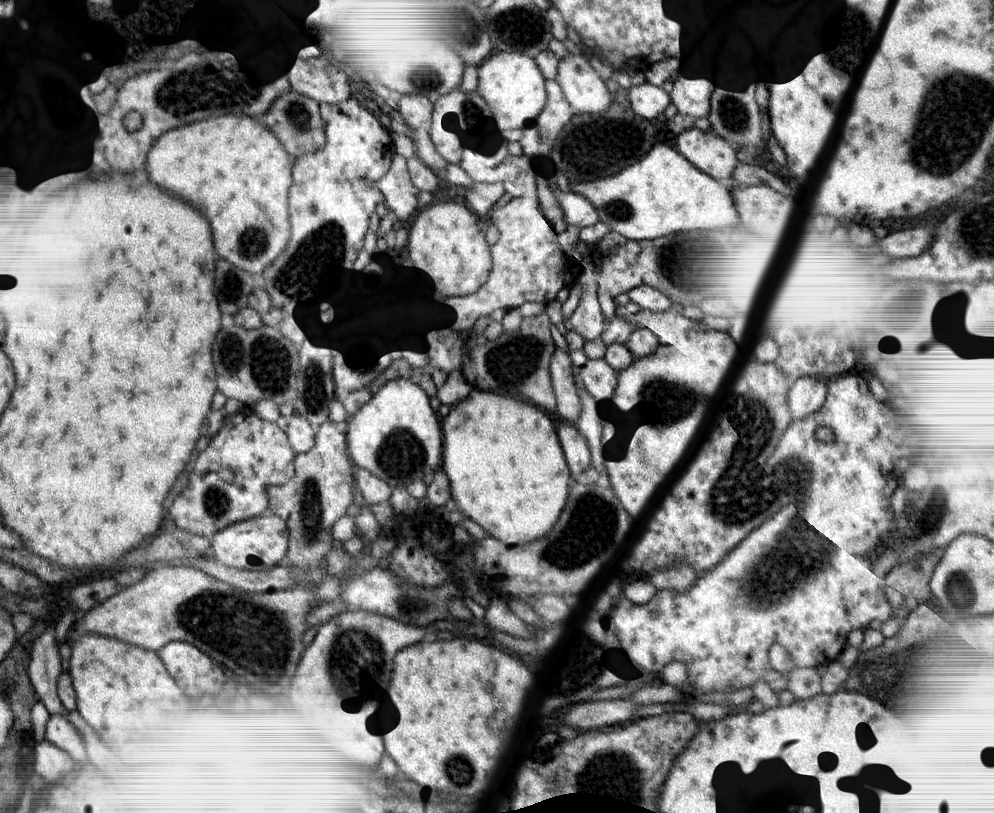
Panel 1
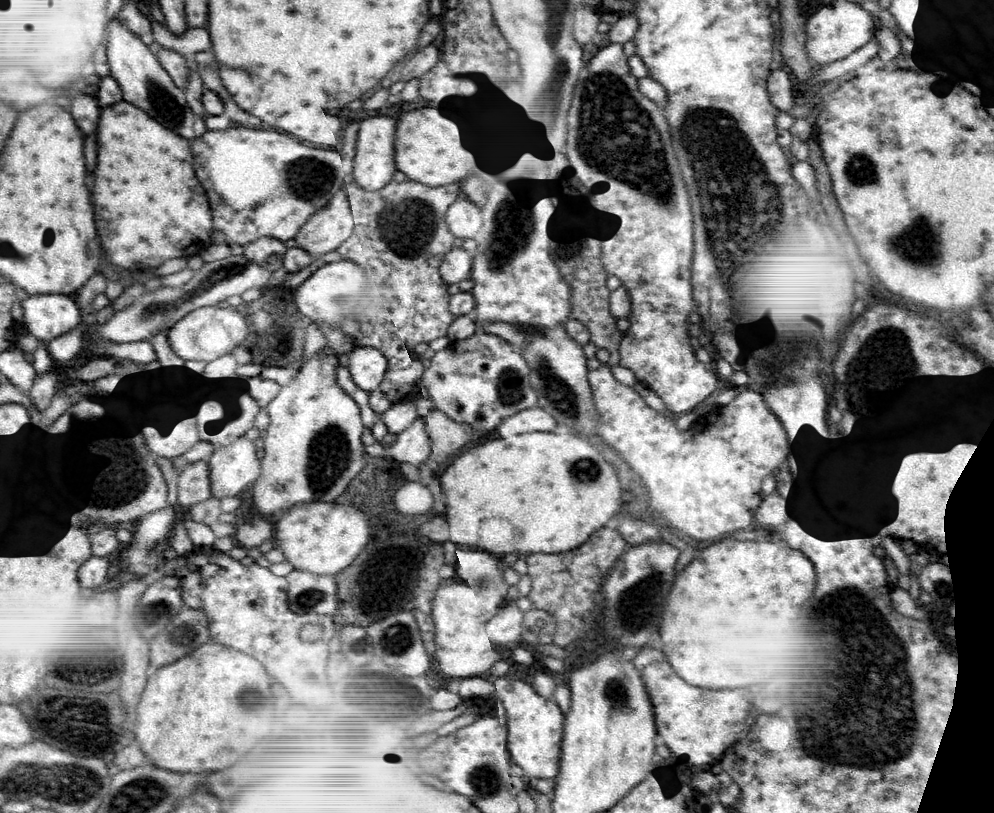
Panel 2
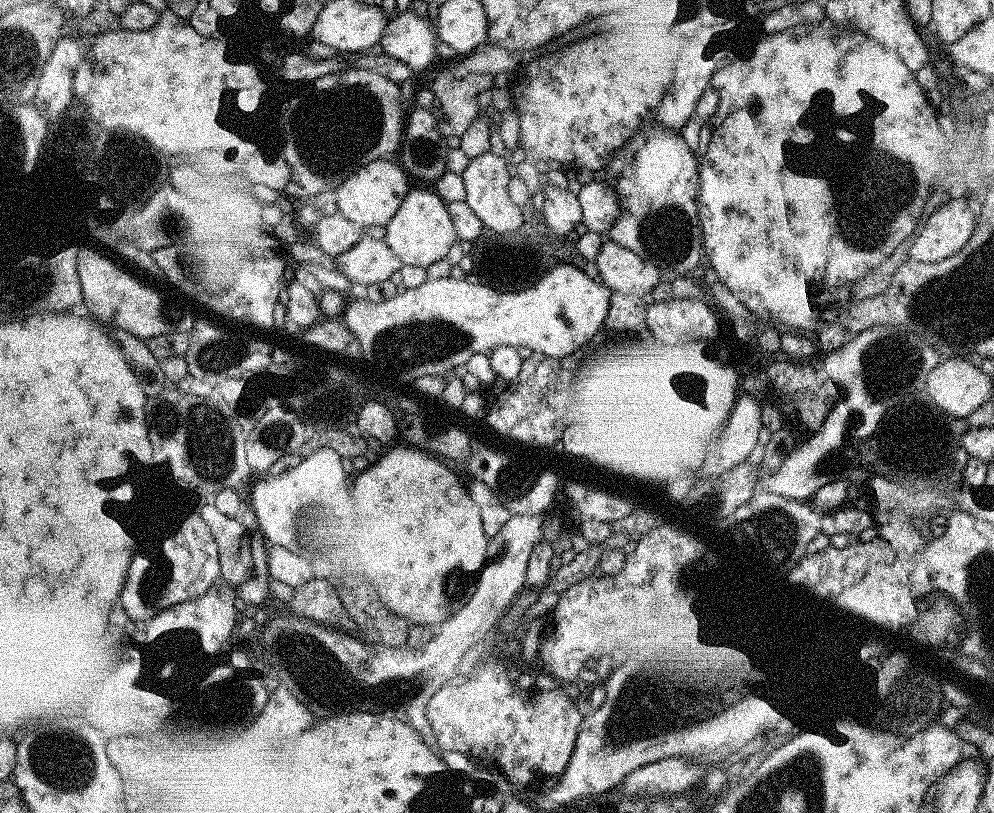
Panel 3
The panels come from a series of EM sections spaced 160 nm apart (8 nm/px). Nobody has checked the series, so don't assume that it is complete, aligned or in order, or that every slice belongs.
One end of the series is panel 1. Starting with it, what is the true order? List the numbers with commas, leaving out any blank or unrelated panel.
1, 3, 2

